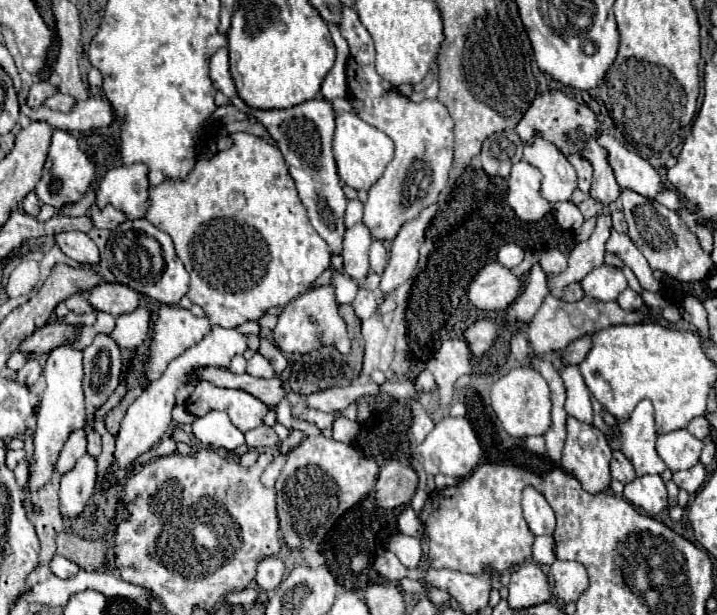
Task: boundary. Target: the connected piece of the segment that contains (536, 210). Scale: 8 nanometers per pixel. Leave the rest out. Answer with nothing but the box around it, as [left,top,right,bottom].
[507,161,551,221]

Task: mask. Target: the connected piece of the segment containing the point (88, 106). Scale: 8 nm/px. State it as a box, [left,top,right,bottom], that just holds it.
[19,97,113,131]

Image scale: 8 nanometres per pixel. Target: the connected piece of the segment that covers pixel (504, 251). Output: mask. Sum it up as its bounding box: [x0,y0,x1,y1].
[497,243,523,267]

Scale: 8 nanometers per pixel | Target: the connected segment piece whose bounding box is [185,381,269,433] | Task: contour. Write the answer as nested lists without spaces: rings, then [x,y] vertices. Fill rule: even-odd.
[[[199,381],[195,385],[191,397],[185,403],[185,409],[195,417],[201,417],[213,409],[225,411],[231,417],[233,425],[243,433],[263,425],[263,415],[269,411],[265,403],[257,401],[257,397],[245,391],[221,389],[207,381]]]

